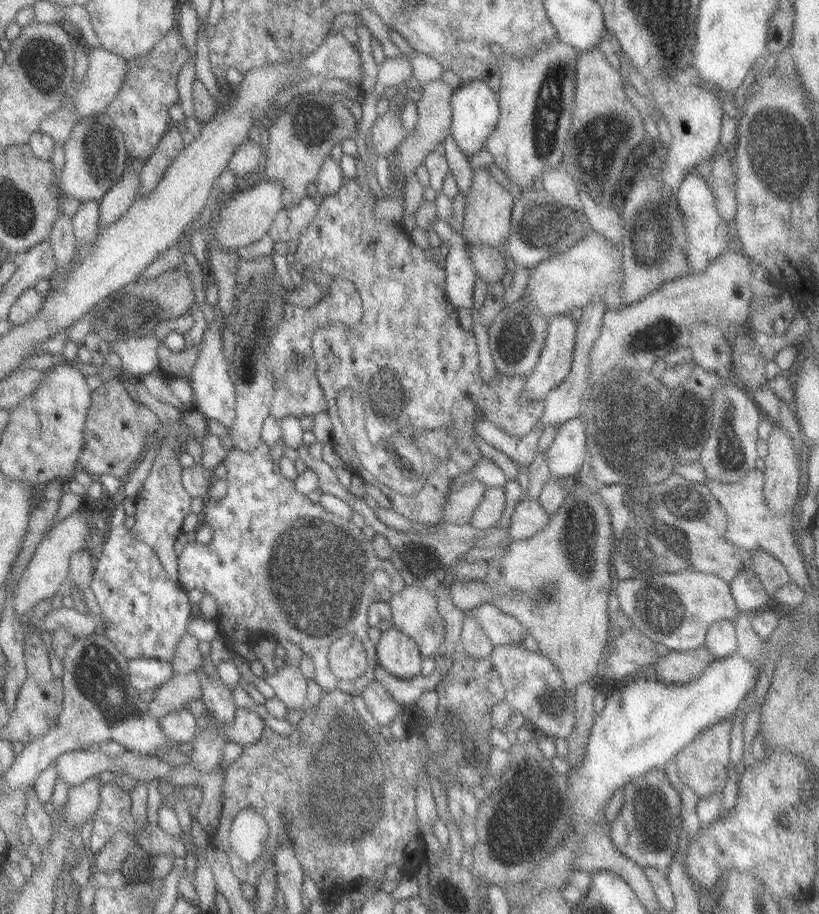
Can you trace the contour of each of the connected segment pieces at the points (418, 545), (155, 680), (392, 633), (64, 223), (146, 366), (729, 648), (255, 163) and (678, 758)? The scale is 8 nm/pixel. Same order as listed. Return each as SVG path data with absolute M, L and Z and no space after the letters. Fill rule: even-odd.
M299 445L297 449L291 451L291 457L299 458L305 462L307 469L311 470L316 475L319 481L318 490L325 495L330 495L335 499L342 500L351 511L359 514L363 519L365 526L371 528L377 535L384 536L391 547L391 552L388 561L393 565L393 568L399 573L399 577L403 580L404 587L413 586L433 592L439 583L443 582L446 570L450 568L450 564L458 559L458 556L467 552L474 546L476 536L483 535L483 531L475 530L469 523L457 526L457 524L442 523L441 528L437 528L435 534L415 534L415 532L397 532L384 526L377 517L374 511L366 506L363 498L357 498L350 494L347 488L343 488L333 472L325 462L315 460L309 456L307 446Z
M138 658L126 659L126 673L129 684L138 692L155 690L172 676L167 661Z
M394 626L380 631L374 645L376 664L387 674L404 680L420 674L420 654L416 644Z
M59 210L58 216L51 225L47 240L50 242L50 248L55 262L55 270L69 265L69 261L73 259L76 246L74 245L74 236L70 219L64 217Z
M152 334L131 337L123 340L107 342L111 352L121 360L120 369L127 381L137 379L138 376L149 373L157 367L155 347L161 343Z
M720 620L711 624L706 630L703 645L715 660L734 654L736 650L734 624L729 620Z
M246 138L238 147L235 147L233 154L229 157L226 169L230 170L242 183L253 178L255 170L259 167L261 149L259 143Z
M731 719L722 720L704 728L695 738L685 745L673 759L676 775L699 798L721 792L726 780L726 770L729 768L729 732Z

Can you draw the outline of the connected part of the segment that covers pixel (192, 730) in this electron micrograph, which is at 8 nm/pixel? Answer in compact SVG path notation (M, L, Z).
M183 708L168 712L158 721L166 740L174 746L190 742L198 732L193 715Z

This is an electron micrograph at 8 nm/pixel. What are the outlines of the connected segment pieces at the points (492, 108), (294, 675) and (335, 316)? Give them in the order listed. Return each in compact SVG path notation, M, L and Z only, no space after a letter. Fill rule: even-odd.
M480 80L462 82L452 89L450 97L450 131L449 135L459 147L459 150L469 155L475 154L484 145L485 139L492 133L499 115L497 96Z
M284 661L285 665L276 668L272 675L265 674L265 682L272 688L275 698L281 700L289 712L306 710L306 678L301 675L299 665Z
M333 277L330 278L328 289L326 297L313 307L304 309L285 303L281 307L275 328L268 336L268 345L264 350L264 365L272 374L274 382L268 408L268 416L271 418L313 416L326 410L326 400L316 379L316 364L310 350L312 334L319 326L330 329L333 323L352 327L362 315L360 296L353 283Z

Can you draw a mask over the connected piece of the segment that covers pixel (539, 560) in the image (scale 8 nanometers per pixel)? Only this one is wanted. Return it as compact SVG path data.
M575 479L572 480L575 490L572 491L570 497L565 497L561 507L553 514L553 516L541 528L539 532L533 534L525 540L519 542L512 542L500 556L483 560L486 562L485 579L481 581L465 581L465 583L451 583L450 596L451 603L455 608L464 612L475 608L480 604L490 604L498 608L503 614L514 618L524 630L525 634L529 634L535 642L537 642L538 652L545 658L551 661L551 664L558 670L562 687L571 694L572 690L582 682L592 682L597 675L599 663L602 660L602 653L604 652L604 645L608 638L608 616L606 606L608 605L608 595L610 592L609 566L612 564L611 550L613 547L612 526L609 524L608 508L601 504L601 499L597 496L596 491L592 492L580 485Z

